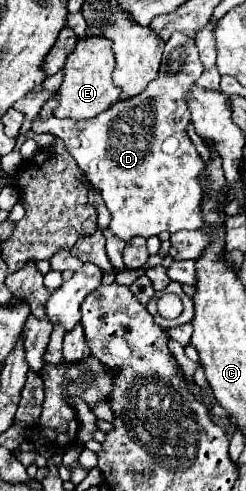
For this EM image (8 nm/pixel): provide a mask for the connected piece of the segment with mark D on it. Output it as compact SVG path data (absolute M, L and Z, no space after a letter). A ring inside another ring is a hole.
M173 33L165 45L157 81L149 83L139 95L113 103L93 119L51 117L47 121L33 121L33 133L53 131L59 139L63 139L67 153L77 161L91 185L101 191L105 205L111 211L109 231L113 231L113 235L123 241L129 241L137 235L151 237L159 235L161 231L175 233L179 229L203 229L207 225L203 219L203 187L199 183L199 175L205 169L205 163L187 135L191 115L185 99L201 73L203 65L199 61L195 41L183 33Z

